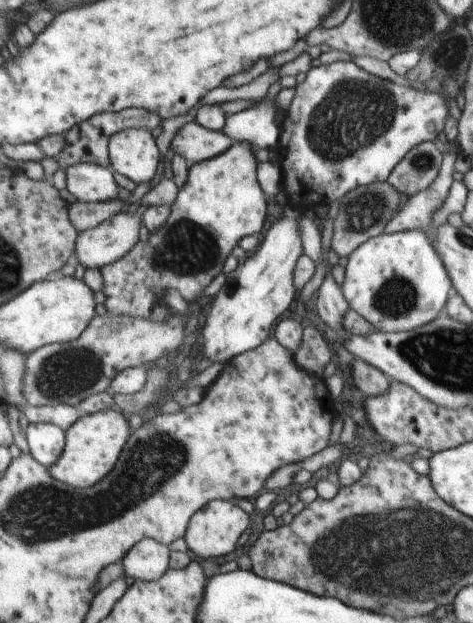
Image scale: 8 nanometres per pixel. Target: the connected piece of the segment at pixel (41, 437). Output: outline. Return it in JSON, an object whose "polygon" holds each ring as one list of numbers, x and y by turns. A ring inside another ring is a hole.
{"polygon":[[31,424,26,429,29,453,49,469,61,455,66,444,66,433,53,424]]}

